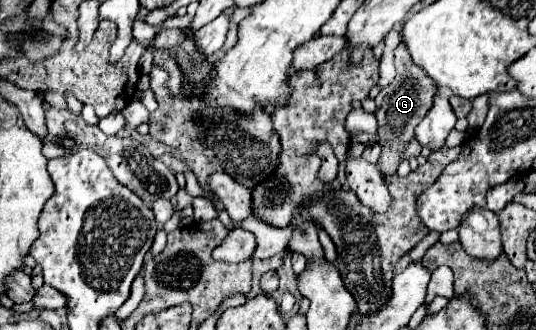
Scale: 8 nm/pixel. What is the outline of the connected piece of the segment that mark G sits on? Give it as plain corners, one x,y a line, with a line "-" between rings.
404,43
396,47
396,73
398,75
394,77
394,81
388,87
384,87
374,99
378,107
374,115
378,117
378,135
382,145
382,155
378,161
380,173
396,173
398,163
402,161
402,151
408,145
408,141
414,139
414,129
418,127
418,123
432,109
434,95
438,89
434,79
420,65
412,61

